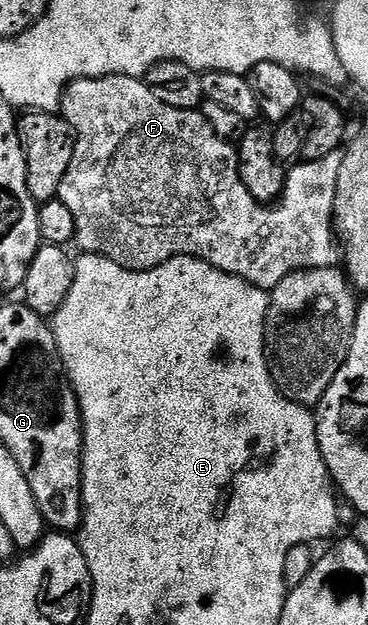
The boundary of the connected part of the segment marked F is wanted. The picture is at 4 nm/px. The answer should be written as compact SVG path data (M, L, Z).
M110 74L104 78L79 78L71 82L63 91L63 105L61 116L72 128L74 138L73 160L69 169L65 172L65 180L61 180L58 201L73 212L75 221L75 242L78 249L85 254L102 254L104 258L113 260L118 266L126 270L152 270L170 258L189 257L201 259L210 266L223 270L226 274L237 275L247 282L261 287L262 290L271 291L287 275L297 270L315 269L317 267L336 267L341 260L341 250L335 245L334 216L337 192L337 179L341 170L343 153L340 149L326 154L321 158L303 160L288 169L285 184L280 197L271 205L257 202L249 190L245 188L239 172L238 149L227 141L221 140L209 122L205 120L202 111L191 109L172 108L164 104L153 95L153 92L145 90L144 83L138 78Z

